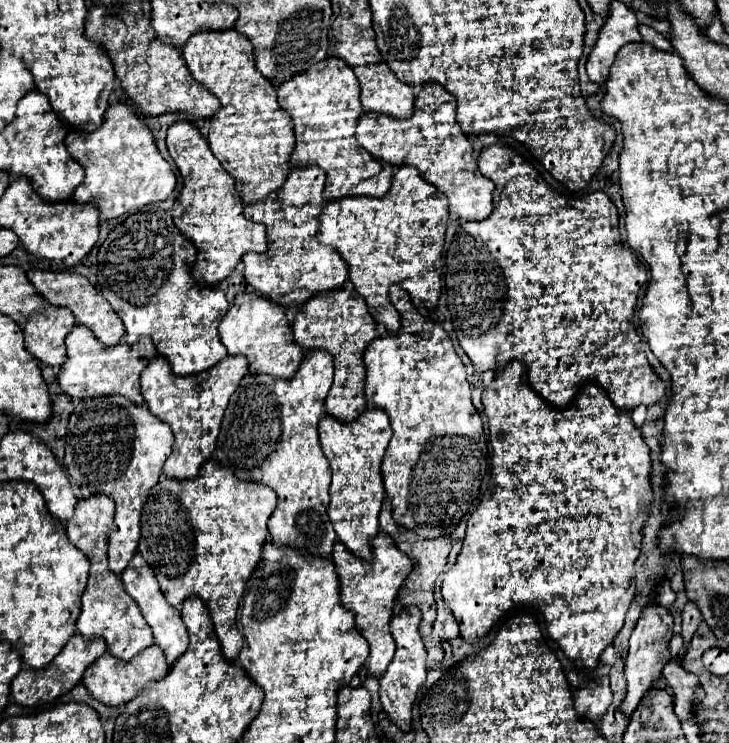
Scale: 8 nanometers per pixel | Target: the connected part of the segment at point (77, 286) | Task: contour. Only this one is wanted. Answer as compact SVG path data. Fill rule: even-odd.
M29 270L27 272L29 282L37 288L37 292L49 302L49 304L57 304L63 308L69 308L75 316L75 320L83 326L87 326L97 340L101 340L101 344L105 346L117 346L125 334L121 318L115 316L113 308L109 306L109 302L97 292L97 288L81 274L71 274L71 272L41 272L41 270Z

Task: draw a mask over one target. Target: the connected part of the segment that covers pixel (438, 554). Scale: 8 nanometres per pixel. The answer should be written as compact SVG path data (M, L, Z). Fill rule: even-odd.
M389 500L383 502L383 508L381 508L381 514L379 514L379 528L389 534L393 540L395 540L395 546L407 554L411 560L413 560L413 570L411 574L407 576L407 580L403 582L401 590L399 590L399 602L403 608L407 606L417 606L423 612L429 612L429 614L435 614L435 600L433 600L433 588L435 588L435 580L437 576L445 570L445 562L447 562L447 556L449 556L449 550L451 550L451 544L447 538L439 538L439 540L425 540L425 538L419 538L415 532L409 532L401 526L397 526L391 518L391 504Z

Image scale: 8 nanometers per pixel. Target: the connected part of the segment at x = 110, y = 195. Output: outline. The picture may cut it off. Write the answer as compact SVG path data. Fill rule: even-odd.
M113 104L97 132L69 132L65 146L75 162L85 170L83 184L73 192L75 204L91 204L99 210L101 220L115 220L123 214L139 212L169 198L177 178L171 166L159 154L149 126L145 126L127 104Z

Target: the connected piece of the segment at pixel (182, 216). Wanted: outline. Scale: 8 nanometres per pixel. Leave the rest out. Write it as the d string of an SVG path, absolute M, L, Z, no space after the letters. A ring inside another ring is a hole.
M179 120L171 124L171 128L167 130L167 150L175 160L185 184L175 200L173 222L179 232L197 248L193 278L203 286L217 286L235 270L243 254L263 254L267 250L265 226L255 224L243 216L243 204L235 194L233 176L229 176L225 168L221 168L219 160L211 154L207 140L191 122Z

